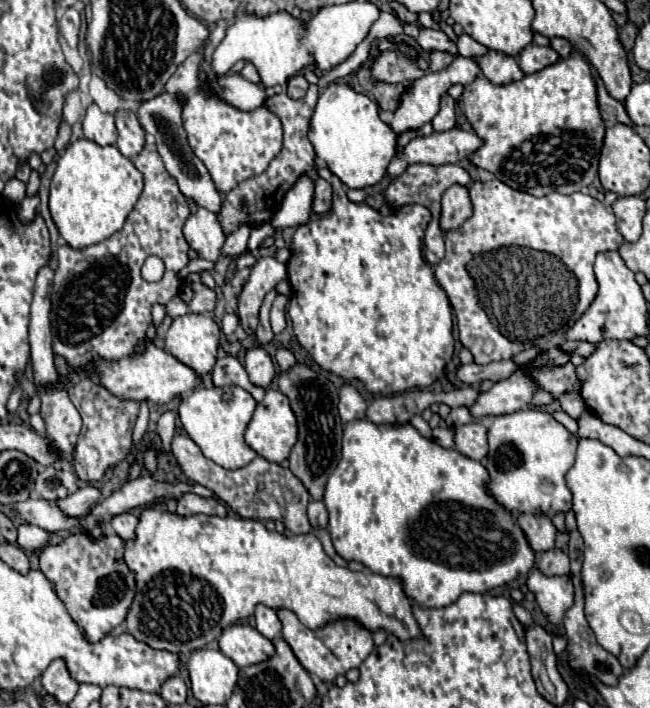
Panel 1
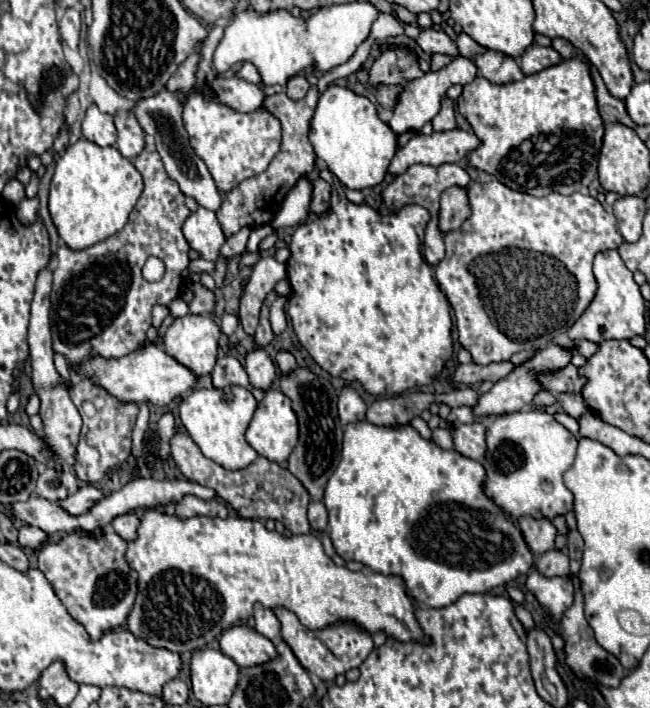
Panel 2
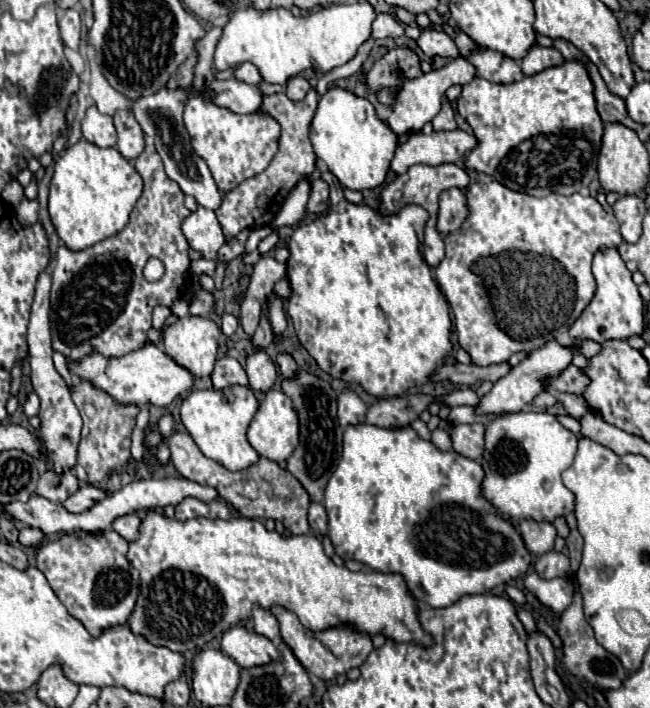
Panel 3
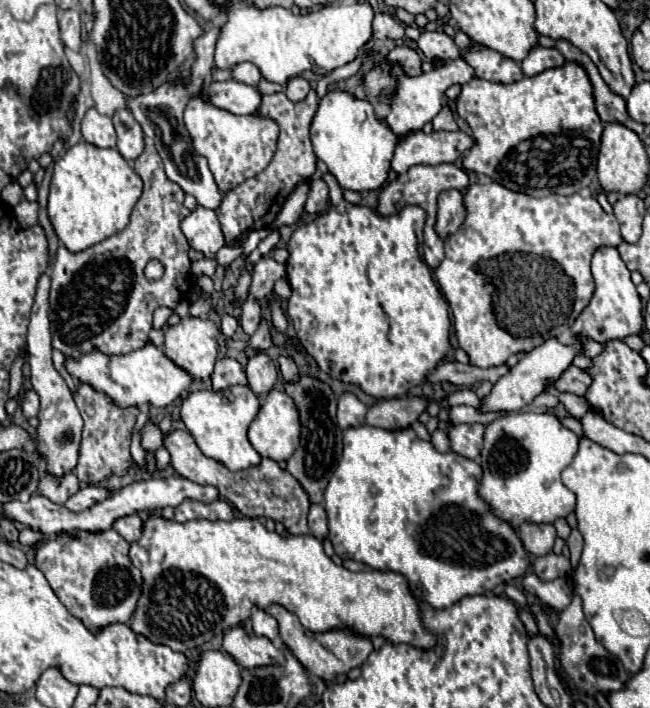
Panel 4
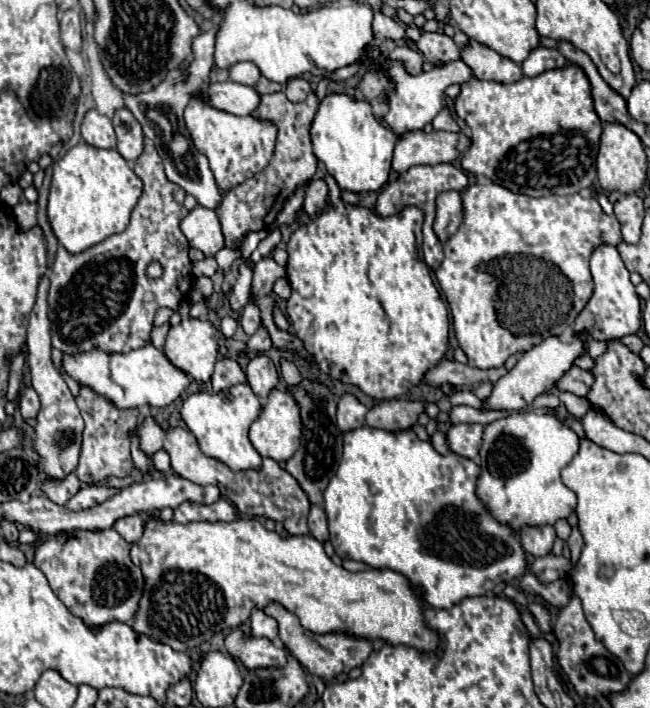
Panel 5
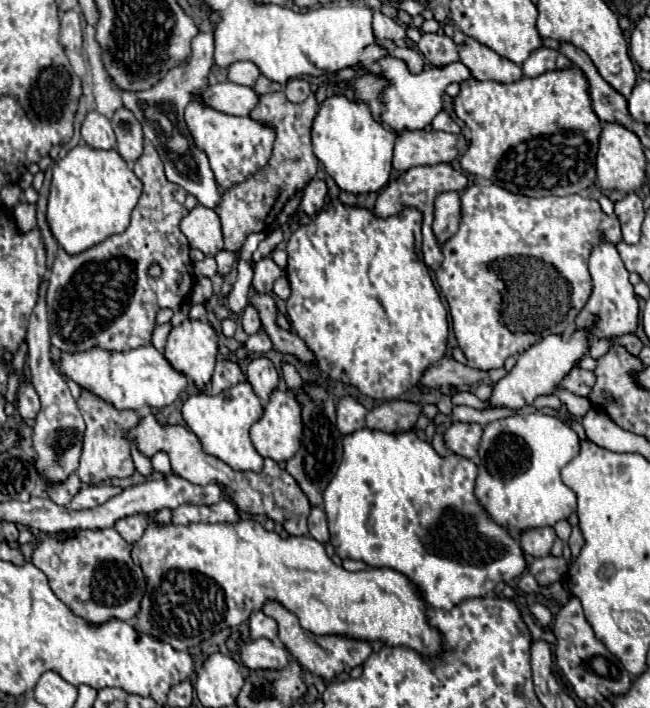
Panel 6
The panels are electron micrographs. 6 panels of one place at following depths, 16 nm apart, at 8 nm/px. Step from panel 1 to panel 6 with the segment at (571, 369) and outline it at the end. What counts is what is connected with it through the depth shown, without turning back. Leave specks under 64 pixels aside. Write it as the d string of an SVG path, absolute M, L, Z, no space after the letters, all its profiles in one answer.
M574 368L564 380L562 380L562 388L578 394L578 396L590 396L592 388L596 384L596 376L594 372L588 372L588 370L582 370L582 368Z

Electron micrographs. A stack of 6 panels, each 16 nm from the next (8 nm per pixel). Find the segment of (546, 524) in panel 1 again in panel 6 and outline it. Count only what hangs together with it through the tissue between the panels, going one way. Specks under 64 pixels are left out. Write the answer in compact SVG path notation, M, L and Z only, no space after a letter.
M550 526L536 528L536 530L528 530L522 534L520 546L522 546L524 554L528 554L532 558L544 558L550 554L554 538L556 538L554 528L550 528Z

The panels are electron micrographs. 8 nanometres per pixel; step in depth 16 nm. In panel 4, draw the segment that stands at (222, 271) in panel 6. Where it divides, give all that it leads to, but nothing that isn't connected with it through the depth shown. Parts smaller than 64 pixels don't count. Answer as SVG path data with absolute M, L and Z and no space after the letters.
M242 244L222 246L222 248L218 250L218 254L216 254L216 262L218 262L218 266L222 266L224 270L228 270L230 264L232 264L238 256L242 256Z

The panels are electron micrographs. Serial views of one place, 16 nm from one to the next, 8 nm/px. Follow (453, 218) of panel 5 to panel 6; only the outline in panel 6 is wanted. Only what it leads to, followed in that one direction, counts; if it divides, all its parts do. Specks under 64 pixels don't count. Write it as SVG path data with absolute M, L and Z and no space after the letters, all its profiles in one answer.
M442 192L434 204L432 230L440 244L450 240L460 224L460 196L458 192Z

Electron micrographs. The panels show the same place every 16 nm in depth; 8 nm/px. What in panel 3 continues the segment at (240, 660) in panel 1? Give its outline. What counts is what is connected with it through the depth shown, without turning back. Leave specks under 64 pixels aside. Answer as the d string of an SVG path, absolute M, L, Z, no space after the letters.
M234 626L222 636L222 650L242 668L254 668L282 660L282 652L268 638L256 636L244 626Z

